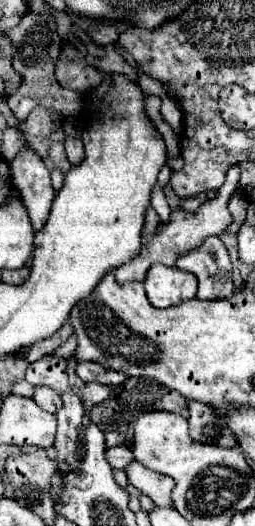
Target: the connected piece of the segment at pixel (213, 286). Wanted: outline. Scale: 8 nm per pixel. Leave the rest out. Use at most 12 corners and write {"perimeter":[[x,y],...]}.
{"perimeter":[[221,238],[203,240],[175,266],[197,276],[199,300],[235,292]]}

